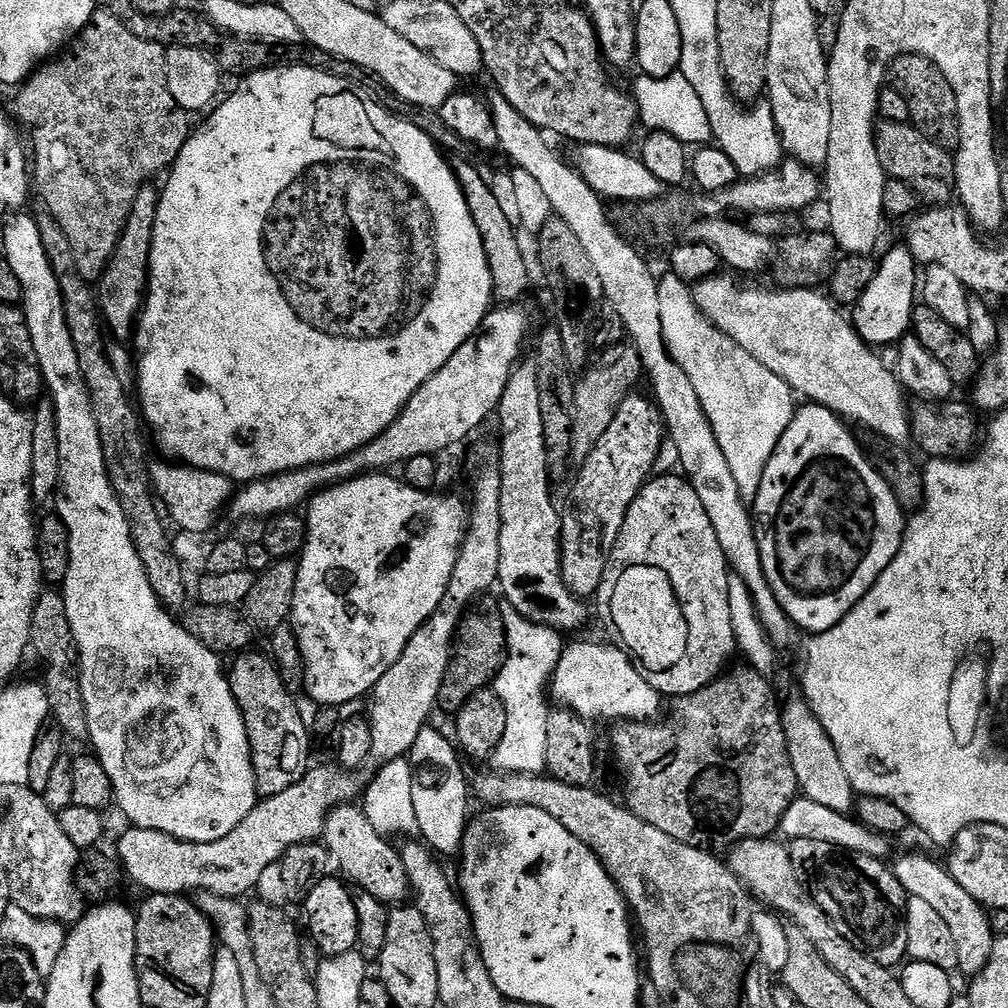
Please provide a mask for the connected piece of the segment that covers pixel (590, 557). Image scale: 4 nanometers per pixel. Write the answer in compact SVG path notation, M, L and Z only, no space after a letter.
M647 395L627 396L614 414L606 434L598 438L598 446L579 465L580 473L572 484L560 522L560 569L562 582L581 598L595 597L608 556L618 542L618 534L626 522L629 506L653 475L660 444L666 437L660 409Z

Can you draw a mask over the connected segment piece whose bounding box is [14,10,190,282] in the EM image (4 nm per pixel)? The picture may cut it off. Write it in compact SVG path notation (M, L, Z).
M103 10L93 11L90 22L80 31L79 36L71 41L55 58L49 59L33 71L32 75L19 85L16 97L15 115L19 123L26 129L27 139L30 141L30 156L34 161L34 188L40 191L44 199L47 215L62 226L62 234L66 234L68 243L67 251L76 264L76 275L81 280L89 282L99 281L103 276L108 260L114 254L118 242L122 238L122 230L126 226L126 218L130 218L134 198L138 198L138 190L142 190L149 183L151 176L156 176L160 171L171 169L176 163L182 146L186 146L190 135L188 128L189 113L179 108L174 102L174 94L170 94L170 86L166 82L166 48L165 45L146 42L146 38L138 38L138 34L130 34L123 20L112 12Z

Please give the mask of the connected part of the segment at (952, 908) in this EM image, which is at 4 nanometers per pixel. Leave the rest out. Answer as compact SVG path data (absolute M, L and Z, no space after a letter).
M900 856L894 863L898 882L902 882L904 891L914 898L922 898L946 922L950 934L954 937L954 947L958 950L958 969L968 978L979 976L980 971L992 953L994 933L989 913L983 904L978 903L948 872L943 863L935 864L926 856Z

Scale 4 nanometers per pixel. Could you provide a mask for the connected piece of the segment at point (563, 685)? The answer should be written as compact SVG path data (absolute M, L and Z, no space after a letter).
M569 643L560 654L560 661L550 677L550 696L557 705L566 707L589 722L612 720L611 722L650 722L660 712L662 697L638 674L635 663L627 652L611 643L572 644Z

